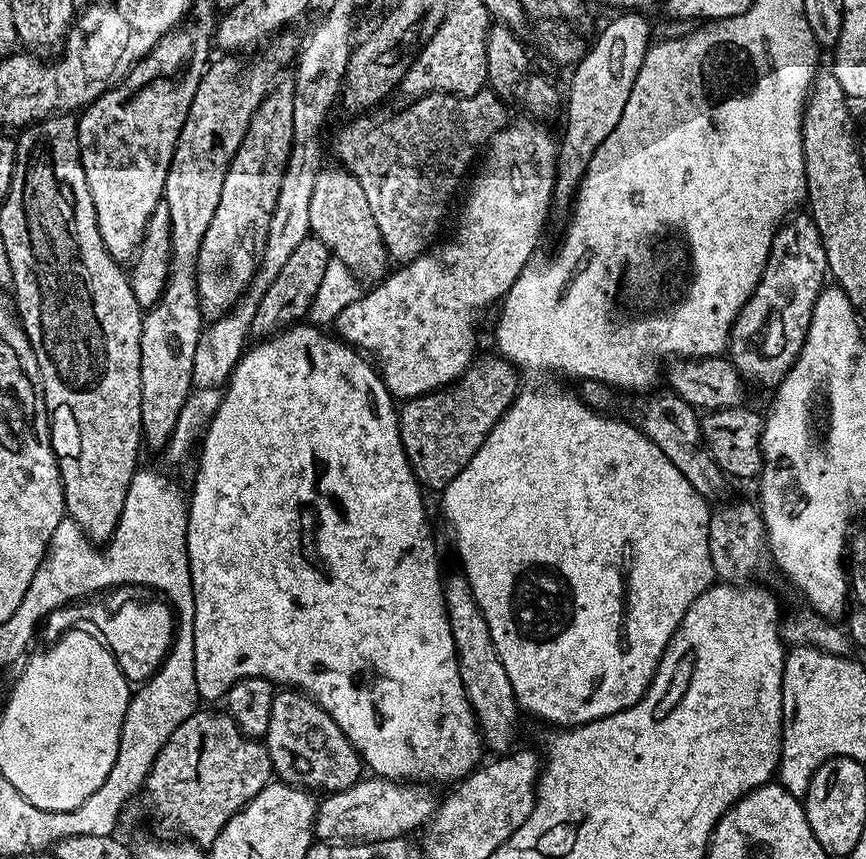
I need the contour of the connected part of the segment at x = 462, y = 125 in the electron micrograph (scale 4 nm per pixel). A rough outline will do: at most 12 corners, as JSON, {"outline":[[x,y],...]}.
{"outline":[[433,92],[336,136],[389,257],[424,255],[505,101]]}

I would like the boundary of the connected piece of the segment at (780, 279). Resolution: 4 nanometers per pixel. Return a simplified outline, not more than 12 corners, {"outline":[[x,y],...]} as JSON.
{"outline":[[810,218],[772,239],[728,332],[745,381],[775,386],[828,275]]}

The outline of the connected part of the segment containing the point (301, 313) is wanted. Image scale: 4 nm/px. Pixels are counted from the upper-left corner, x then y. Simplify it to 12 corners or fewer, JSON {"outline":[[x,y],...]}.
{"outline":[[314,235],[290,253],[254,310],[267,338],[311,313],[330,253]]}

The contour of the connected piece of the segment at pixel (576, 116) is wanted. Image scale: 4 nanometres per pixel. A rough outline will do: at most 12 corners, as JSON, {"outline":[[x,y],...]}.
{"outline":[[616,14],[571,69],[552,199],[567,209],[648,55]]}

